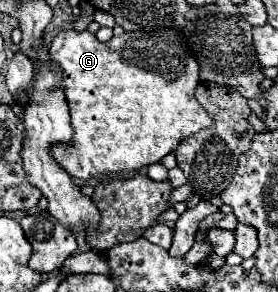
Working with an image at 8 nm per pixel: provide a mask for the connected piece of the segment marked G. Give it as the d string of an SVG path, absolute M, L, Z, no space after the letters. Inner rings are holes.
M164 28L164 30L154 30L154 32L146 32L146 30L136 30L136 32L124 32L120 36L112 36L108 42L100 42L94 34L90 34L88 30L84 32L74 32L74 30L62 30L50 46L50 58L62 68L64 72L64 80L62 80L62 88L66 90L66 98L70 104L70 118L72 118L72 128L74 128L74 136L72 136L72 146L58 150L58 146L54 148L54 156L60 162L62 168L66 168L66 172L76 178L76 180L88 180L88 178L114 178L120 174L132 174L138 172L140 168L146 168L150 164L160 162L166 154L174 152L178 148L178 144L182 140L186 140L188 136L214 126L214 120L206 114L206 110L198 104L194 92L196 86L200 82L200 64L194 58L186 38L182 32L174 30L174 28Z

